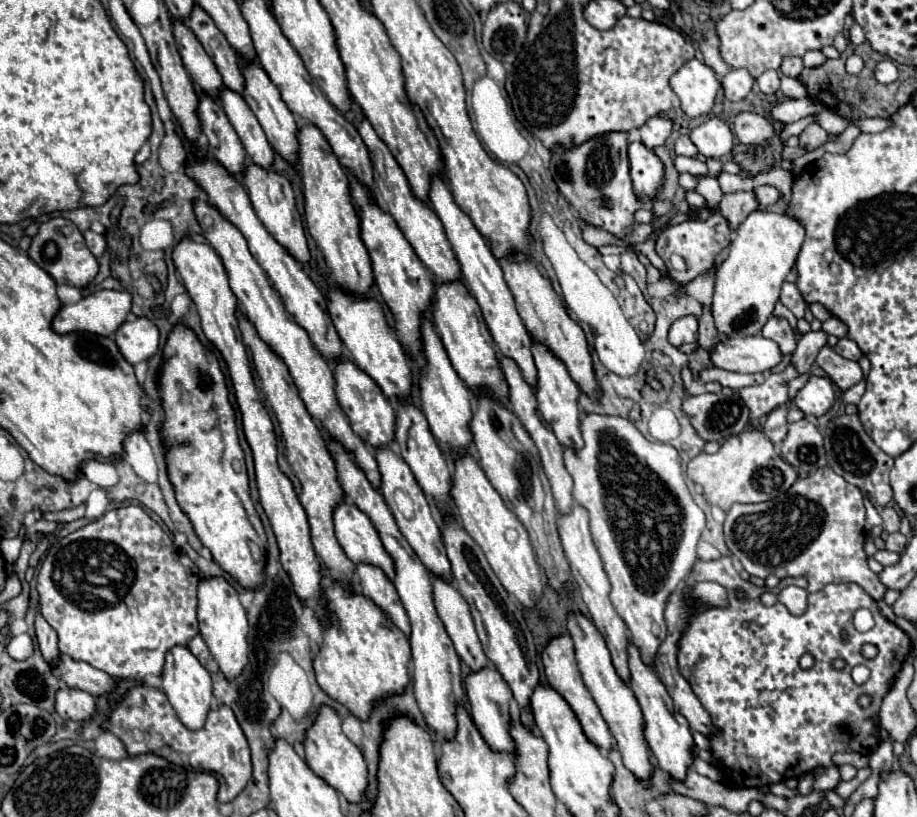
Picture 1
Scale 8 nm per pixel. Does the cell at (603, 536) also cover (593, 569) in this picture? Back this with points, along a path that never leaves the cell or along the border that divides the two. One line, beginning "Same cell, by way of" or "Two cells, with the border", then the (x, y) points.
Two cells, with the border (575, 504), (581, 505), (589, 513), (591, 536), (612, 584), (609, 594), (610, 601), (614, 609), (616, 609), (616, 613), (626, 622), (630, 640)

